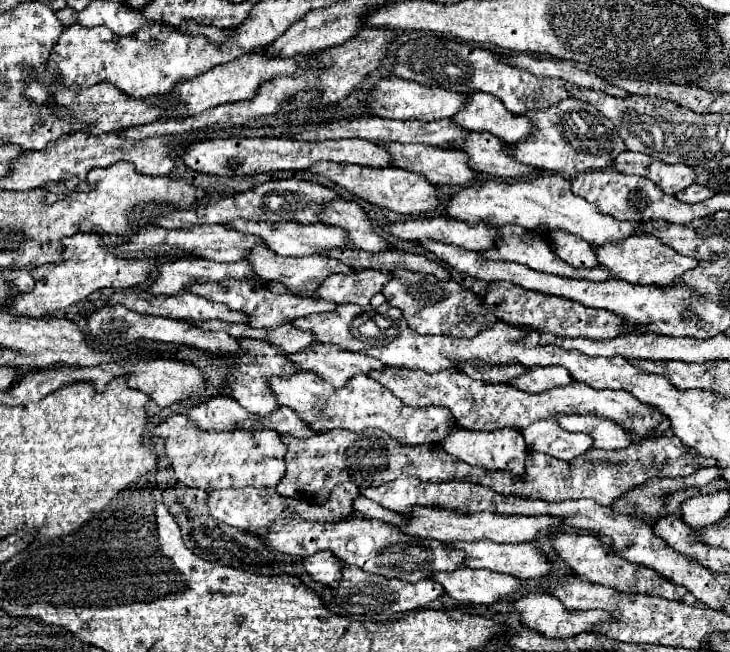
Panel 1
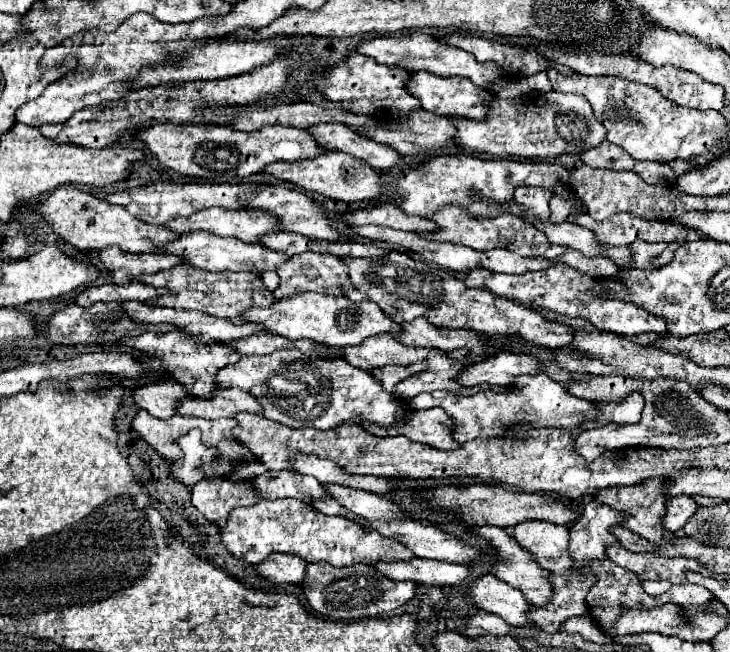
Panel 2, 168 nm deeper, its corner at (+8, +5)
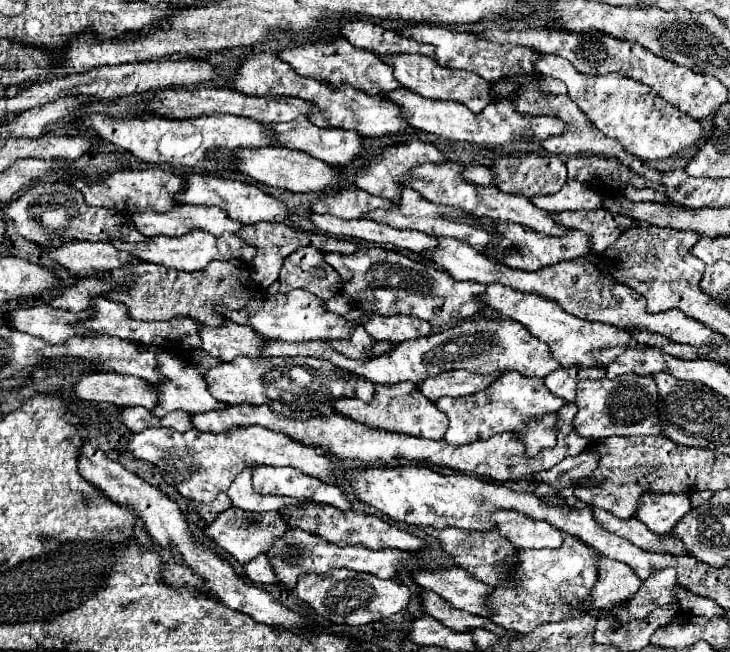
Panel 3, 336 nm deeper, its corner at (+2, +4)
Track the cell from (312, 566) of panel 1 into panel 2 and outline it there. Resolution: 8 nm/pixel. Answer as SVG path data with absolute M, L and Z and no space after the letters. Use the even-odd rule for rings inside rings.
M272 554L272 558L258 564L258 572L276 584L282 582L300 584L306 574L306 564L308 562L304 562L296 554Z

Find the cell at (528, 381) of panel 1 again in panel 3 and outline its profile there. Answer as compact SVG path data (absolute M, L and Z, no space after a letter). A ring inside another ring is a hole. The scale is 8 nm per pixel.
M448 371L436 377L430 377L416 387L422 391L426 399L436 403L440 397L464 397L472 395L474 391L486 389L498 375L474 375L470 371Z

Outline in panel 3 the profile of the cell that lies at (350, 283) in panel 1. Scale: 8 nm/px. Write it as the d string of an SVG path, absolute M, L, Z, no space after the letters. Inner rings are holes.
M300 247L286 257L280 271L280 291L306 289L320 299L332 299L342 291L342 277L324 261L314 247Z

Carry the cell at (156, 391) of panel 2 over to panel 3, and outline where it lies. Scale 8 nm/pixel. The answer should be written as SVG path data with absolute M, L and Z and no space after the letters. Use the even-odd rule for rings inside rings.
M90 373L80 377L74 385L74 393L82 401L110 403L118 407L140 405L152 409L158 403L158 393L148 381L134 375L118 373Z

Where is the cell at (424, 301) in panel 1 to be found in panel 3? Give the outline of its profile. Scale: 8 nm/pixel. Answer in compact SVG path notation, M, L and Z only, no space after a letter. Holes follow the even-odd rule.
M358 247L352 255L324 253L334 271L342 277L344 291L352 297L354 305L368 313L378 315L414 315L428 321L434 329L442 325L454 325L462 319L472 319L486 305L478 299L484 293L484 285L474 281L456 281L446 271L428 263L412 261L398 251L382 247Z

